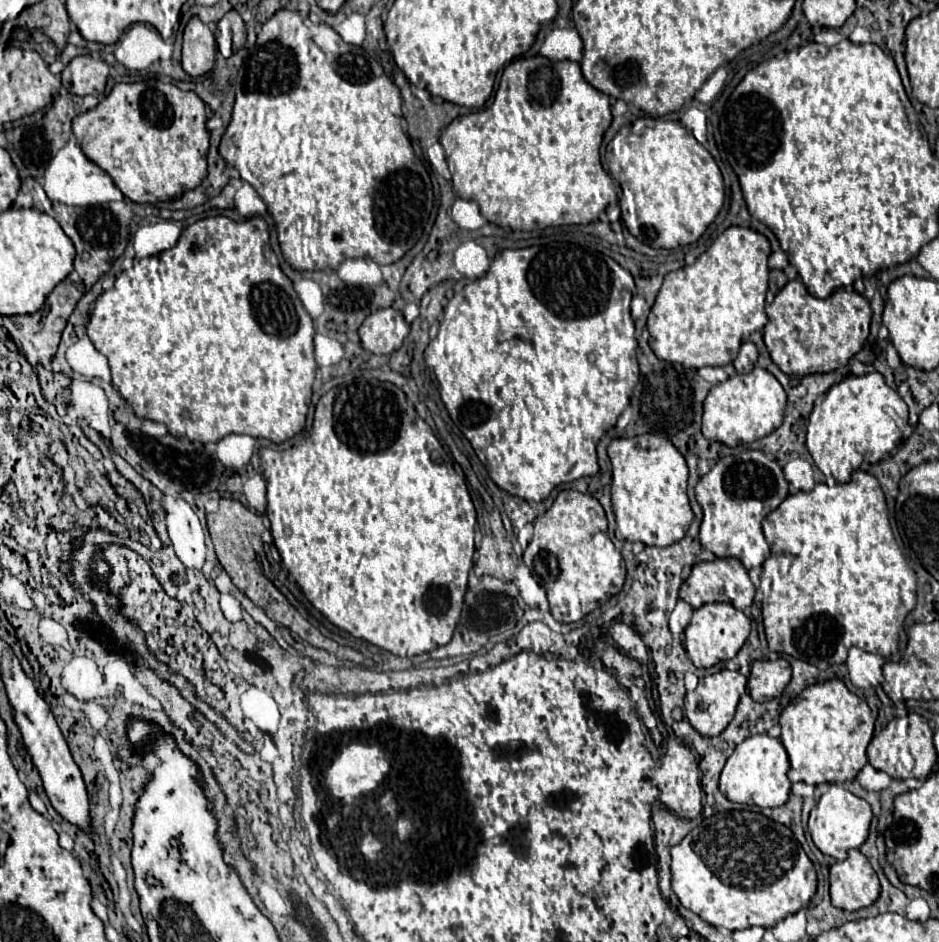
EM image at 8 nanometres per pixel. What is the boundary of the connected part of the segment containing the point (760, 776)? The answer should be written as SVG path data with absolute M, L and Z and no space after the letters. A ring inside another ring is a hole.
M755 734L743 740L729 756L719 778L719 789L731 802L755 804L759 808L783 806L791 794L791 782L787 778L789 758L779 738L767 734Z

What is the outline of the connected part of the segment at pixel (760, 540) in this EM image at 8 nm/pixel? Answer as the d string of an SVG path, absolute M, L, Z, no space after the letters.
M747 450L739 456L721 458L695 486L697 502L703 508L703 522L699 530L701 546L713 552L717 558L739 558L747 570L761 568L765 558L769 556L769 544L765 542L761 520L787 498L787 492L789 492L789 484L783 476L779 462L767 458L761 450Z

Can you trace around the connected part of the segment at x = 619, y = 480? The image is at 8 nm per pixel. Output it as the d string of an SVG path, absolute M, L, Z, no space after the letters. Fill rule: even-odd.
M641 434L633 438L615 438L609 444L607 454L612 467L611 500L617 523L615 536L627 542L643 542L645 546L671 546L679 542L693 520L693 510L687 496L689 470L679 450L663 436Z

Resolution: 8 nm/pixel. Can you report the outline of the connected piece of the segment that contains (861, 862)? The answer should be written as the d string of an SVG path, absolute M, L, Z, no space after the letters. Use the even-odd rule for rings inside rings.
M851 850L849 858L831 866L831 902L835 908L855 912L879 898L881 886L869 860Z

